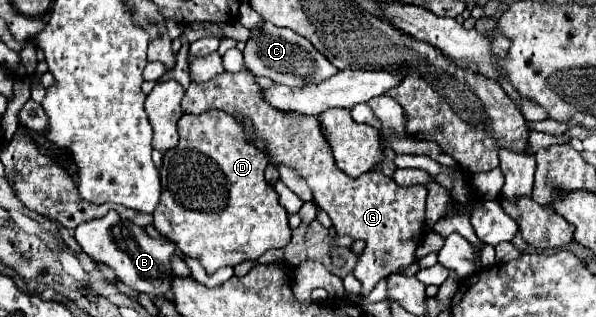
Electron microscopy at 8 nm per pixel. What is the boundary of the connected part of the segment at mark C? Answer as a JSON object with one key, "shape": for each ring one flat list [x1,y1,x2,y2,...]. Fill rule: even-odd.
{"shape":[[264,23,262,29,252,29,252,37,244,49,244,61,254,75,264,75,272,81,284,81,284,85,304,85,306,81,322,81,336,73,336,67,312,47,312,43,290,29]]}

